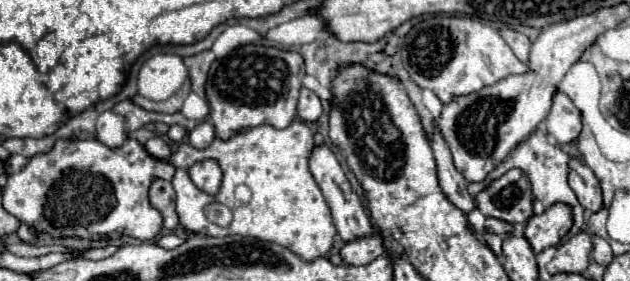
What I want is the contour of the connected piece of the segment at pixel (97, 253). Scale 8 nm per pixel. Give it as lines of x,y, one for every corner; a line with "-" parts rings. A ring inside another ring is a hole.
105,246
105,248
91,248
91,250
83,252
81,256
91,258
91,260
103,260
103,258
107,258
107,256
115,254
115,252
117,252
117,246

